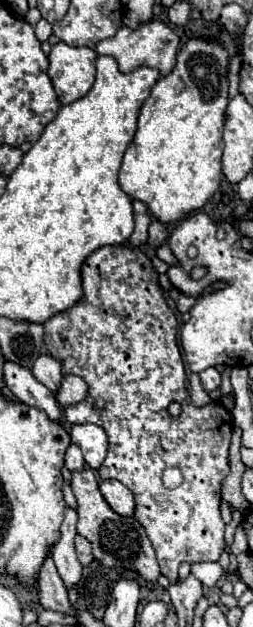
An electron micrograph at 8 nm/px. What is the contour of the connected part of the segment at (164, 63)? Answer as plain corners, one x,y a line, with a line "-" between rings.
153,19
153,21
145,23
145,25
141,25
139,29
129,29
129,27
123,25
115,33
115,37
99,41
95,51
99,55
113,57
119,63
121,73
129,73
129,71
133,71
137,67
153,67
165,77
175,67
175,59
177,59
177,51
179,51
177,47
179,47
179,37
173,33
173,29
167,27
165,23

